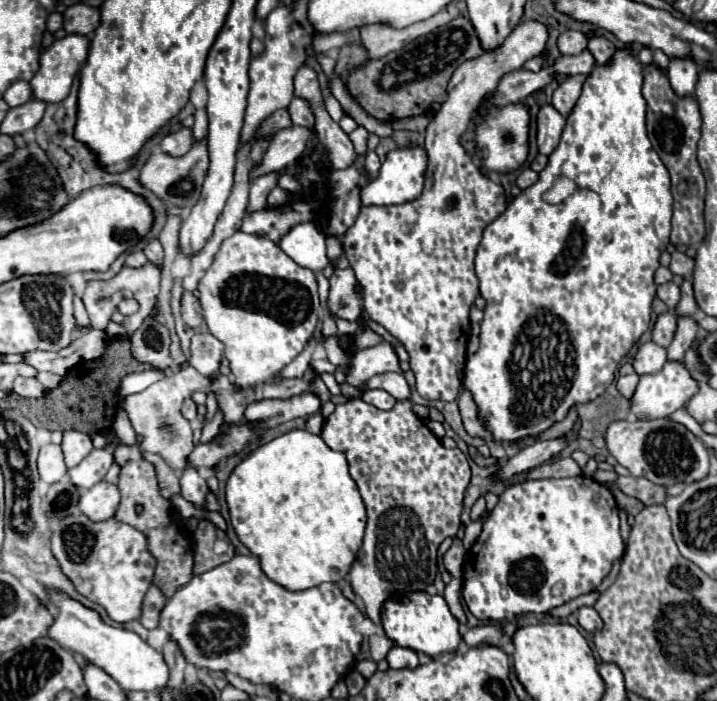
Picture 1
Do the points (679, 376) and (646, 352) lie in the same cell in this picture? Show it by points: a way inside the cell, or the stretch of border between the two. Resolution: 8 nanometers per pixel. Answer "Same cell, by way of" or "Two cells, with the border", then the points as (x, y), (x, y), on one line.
Two cells, with the border (640, 376), (646, 374), (657, 374), (658, 372), (661, 372), (662, 368), (664, 367), (664, 364), (668, 361)

